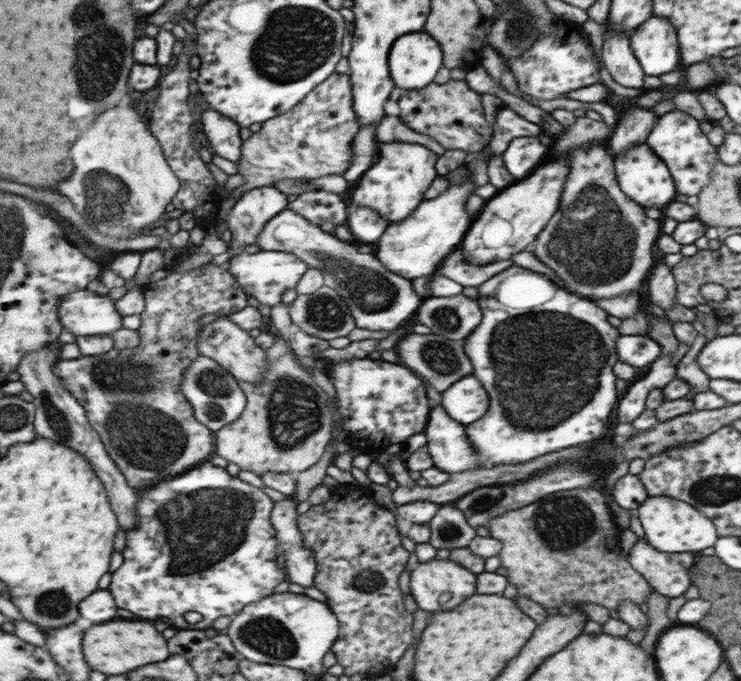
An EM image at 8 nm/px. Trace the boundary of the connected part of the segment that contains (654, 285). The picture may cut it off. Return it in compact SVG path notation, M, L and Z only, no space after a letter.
M661 257L659 264L651 270L651 277L647 278L647 301L653 302L661 310L669 310L676 302L675 296L675 279L670 269L665 266Z

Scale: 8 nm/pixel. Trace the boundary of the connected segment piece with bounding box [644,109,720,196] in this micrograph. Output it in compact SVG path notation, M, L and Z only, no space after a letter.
M672 109L657 117L644 143L667 163L674 177L675 189L685 196L695 196L701 188L705 188L709 184L713 164L720 161L719 146L715 146L715 142L711 142L711 134L703 130L703 122L680 110Z

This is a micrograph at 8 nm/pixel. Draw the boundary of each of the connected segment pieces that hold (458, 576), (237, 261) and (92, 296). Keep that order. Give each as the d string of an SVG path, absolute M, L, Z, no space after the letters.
M431 558L429 562L419 563L417 568L410 572L408 586L419 610L443 612L443 610L451 610L453 606L475 594L475 576L467 572L465 567L461 568L453 564L451 560Z
M275 250L258 251L253 254L239 253L225 262L224 267L246 295L249 294L249 297L255 298L258 303L265 304L270 309L281 302L285 290L291 290L298 284L299 278L302 278L302 274L308 268L297 256Z
M87 289L63 295L59 303L59 318L65 331L77 337L113 334L123 327L123 317L108 295Z

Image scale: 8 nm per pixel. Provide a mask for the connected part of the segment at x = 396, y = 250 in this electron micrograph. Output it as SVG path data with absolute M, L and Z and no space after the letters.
M465 164L464 168L467 171L464 181L449 184L449 188L439 196L419 202L417 209L407 218L386 226L381 237L373 244L373 254L387 270L410 281L419 276L433 274L435 268L443 262L443 258L453 253L457 244L462 242L463 234L467 234L465 230L470 228L465 202L475 189L471 182L471 170L466 168Z

